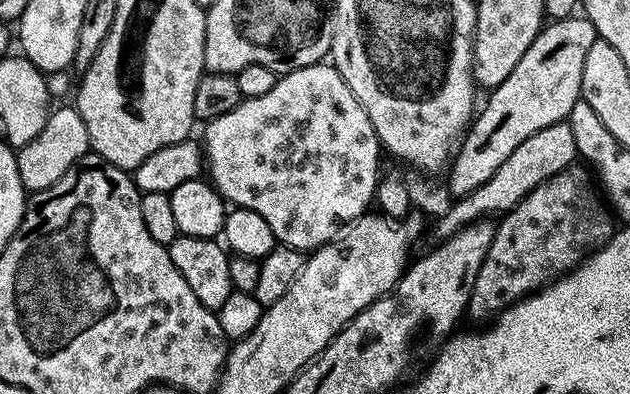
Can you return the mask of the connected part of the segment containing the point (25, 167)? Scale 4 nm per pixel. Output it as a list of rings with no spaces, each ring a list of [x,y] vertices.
[[[73,105],[62,106],[59,110],[51,109],[44,128],[28,144],[17,147],[16,153],[22,187],[28,192],[43,190],[56,184],[56,180],[60,180],[60,176],[64,176],[68,168],[79,165],[91,153],[88,128],[84,128],[84,120]]]

